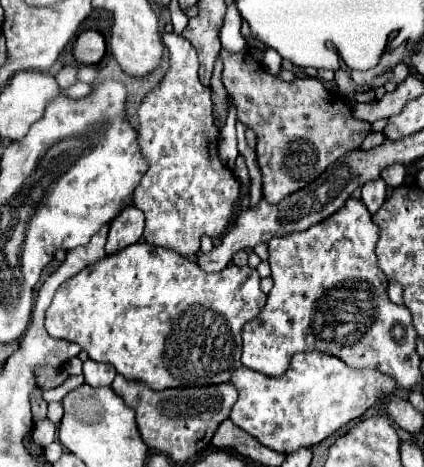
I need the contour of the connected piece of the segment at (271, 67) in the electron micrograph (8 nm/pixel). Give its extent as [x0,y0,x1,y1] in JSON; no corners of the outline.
[263,50,281,76]

